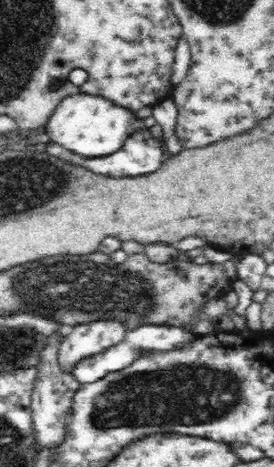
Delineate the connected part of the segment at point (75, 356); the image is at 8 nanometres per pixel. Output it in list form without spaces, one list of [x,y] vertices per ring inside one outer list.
[[[114,318],[76,324],[57,345],[62,370],[69,372],[77,361],[121,343],[129,330],[127,325]]]

